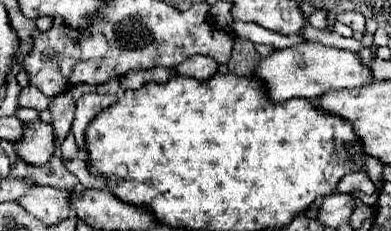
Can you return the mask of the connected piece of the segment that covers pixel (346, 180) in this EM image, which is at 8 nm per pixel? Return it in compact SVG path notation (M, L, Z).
M349 172L349 174L345 174L341 180L339 180L339 184L337 184L337 190L335 192L353 192L353 190L361 190L361 192L365 192L365 194L373 194L373 184L371 184L371 180L363 174L363 172Z

